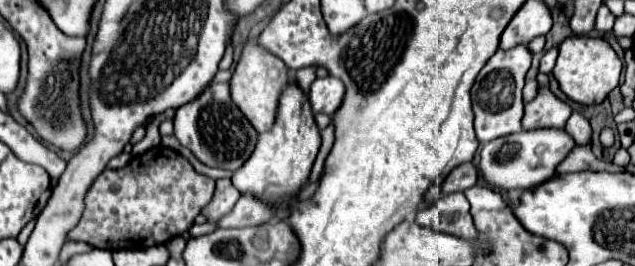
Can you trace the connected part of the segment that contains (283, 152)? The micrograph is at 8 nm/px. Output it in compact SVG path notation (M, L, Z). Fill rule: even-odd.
M290 81L290 85L282 89L282 97L278 99L278 117L270 133L258 135L254 153L250 155L246 165L242 165L242 169L234 171L232 183L238 191L252 193L264 201L270 201L272 205L292 203L310 177L310 169L314 165L318 149L320 131L314 121L308 95L298 87L296 81Z

